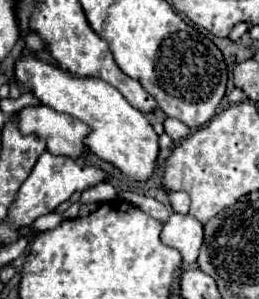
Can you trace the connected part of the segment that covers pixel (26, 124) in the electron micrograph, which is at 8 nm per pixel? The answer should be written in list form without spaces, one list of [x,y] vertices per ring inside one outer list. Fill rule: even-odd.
[[[25,106],[17,112],[19,132],[21,134],[37,134],[47,140],[47,148],[51,154],[77,158],[85,152],[83,138],[89,134],[89,126],[81,120],[55,112],[49,106]]]

